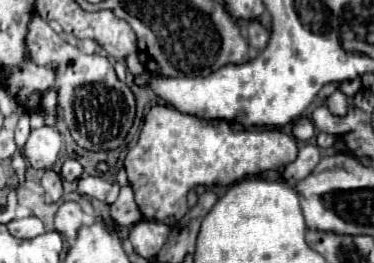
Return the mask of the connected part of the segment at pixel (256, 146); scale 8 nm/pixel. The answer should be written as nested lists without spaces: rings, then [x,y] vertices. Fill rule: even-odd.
[[[153,105],[145,115],[145,123],[139,133],[139,141],[133,149],[125,155],[125,169],[129,175],[129,183],[135,191],[135,201],[145,219],[161,221],[173,227],[189,209],[187,205],[187,191],[207,183],[207,185],[233,185],[241,179],[255,177],[267,169],[279,169],[291,163],[297,157],[297,143],[289,135],[277,129],[243,129],[237,131],[233,123],[223,119],[201,119],[195,115],[185,115],[171,105]]]

